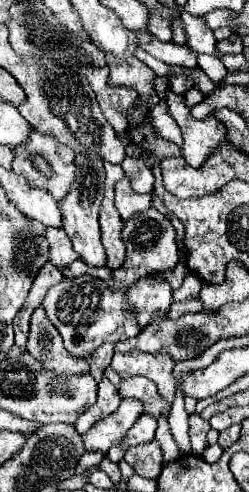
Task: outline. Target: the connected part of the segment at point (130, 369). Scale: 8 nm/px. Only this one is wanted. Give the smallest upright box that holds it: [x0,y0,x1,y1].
[110,353,176,401]

